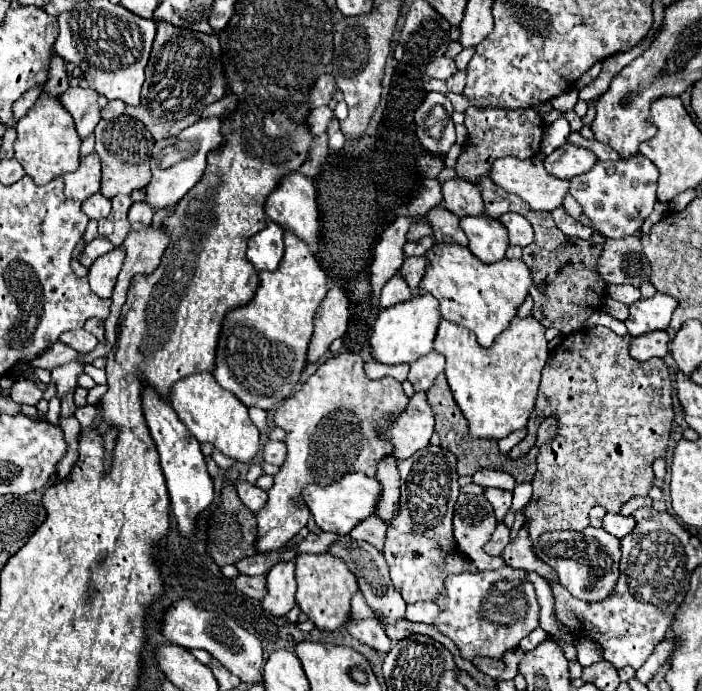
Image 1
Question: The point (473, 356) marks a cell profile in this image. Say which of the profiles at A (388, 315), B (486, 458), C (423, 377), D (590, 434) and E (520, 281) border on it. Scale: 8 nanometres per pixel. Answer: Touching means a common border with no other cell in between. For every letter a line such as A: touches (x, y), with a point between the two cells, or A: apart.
A: touches (436, 334)
B: touches (462, 412)
C: touches (444, 357)
D: touches (538, 389)
E: touches (474, 332)

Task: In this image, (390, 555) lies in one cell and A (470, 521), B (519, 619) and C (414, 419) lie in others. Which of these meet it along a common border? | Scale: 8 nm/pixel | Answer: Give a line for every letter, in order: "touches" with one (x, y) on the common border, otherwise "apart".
A: touches (456, 540)
B: touches (446, 577)
C: touches (413, 453)

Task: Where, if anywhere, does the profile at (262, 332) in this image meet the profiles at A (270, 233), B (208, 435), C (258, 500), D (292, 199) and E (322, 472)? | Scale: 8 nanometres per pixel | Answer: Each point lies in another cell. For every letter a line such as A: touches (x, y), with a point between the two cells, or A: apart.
A: touches (281, 259)
B: touches (229, 391)
C: apart
D: touches (300, 239)
E: touches (284, 400)

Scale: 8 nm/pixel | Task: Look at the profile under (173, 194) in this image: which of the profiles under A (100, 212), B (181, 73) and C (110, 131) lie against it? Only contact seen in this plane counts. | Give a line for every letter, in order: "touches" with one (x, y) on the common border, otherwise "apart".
A: apart
B: touches (179, 133)
C: touches (149, 166)

